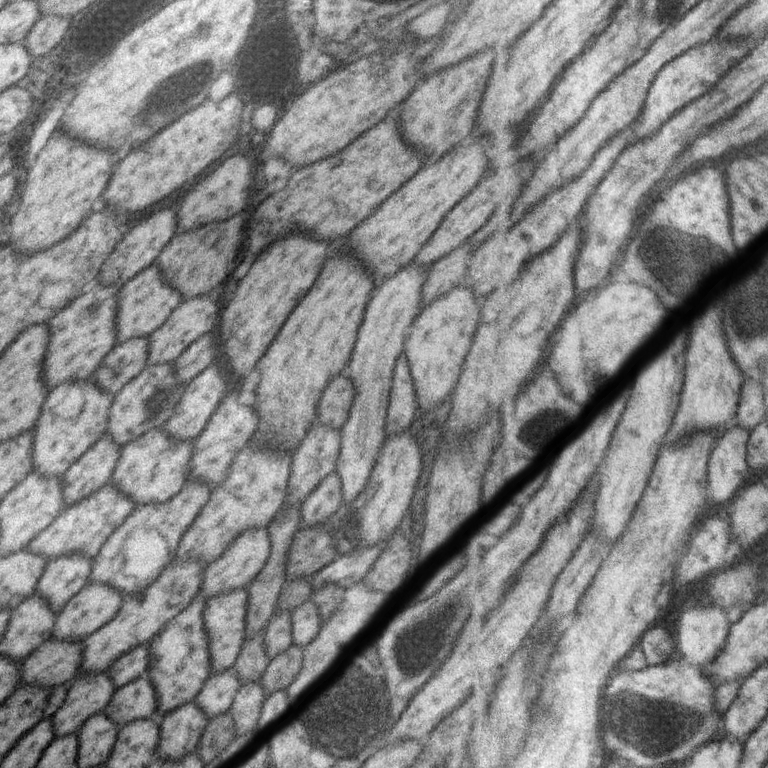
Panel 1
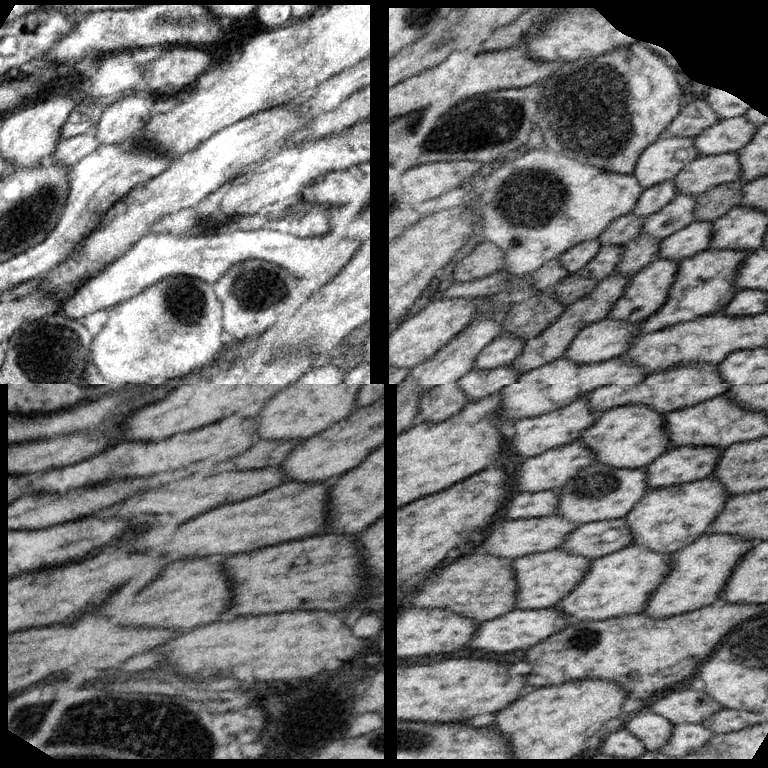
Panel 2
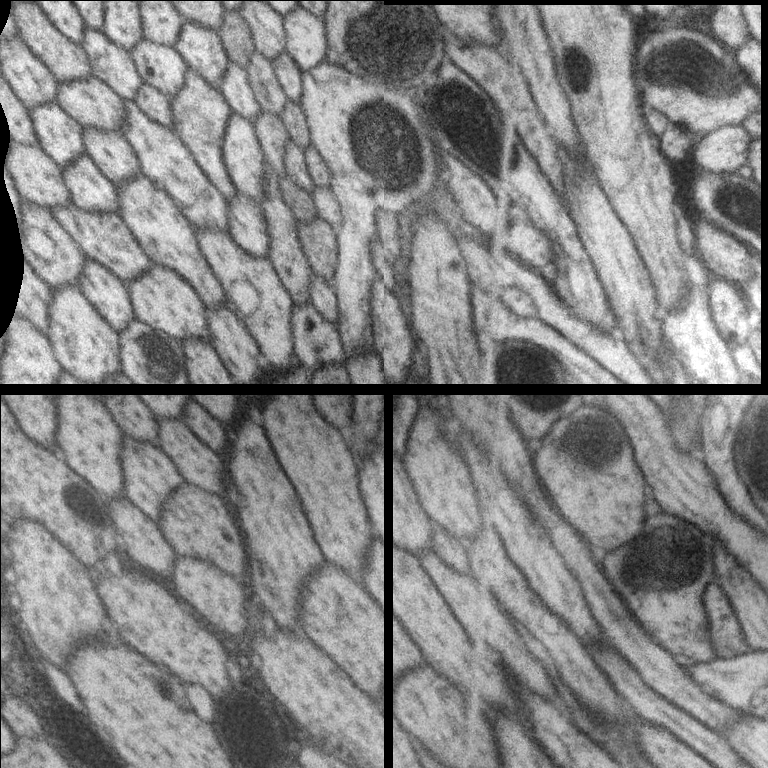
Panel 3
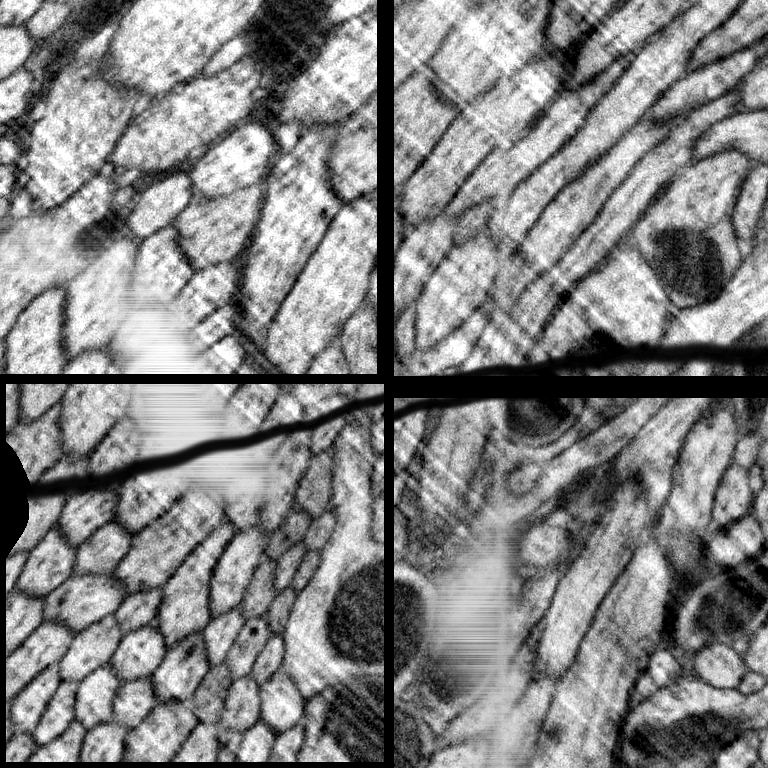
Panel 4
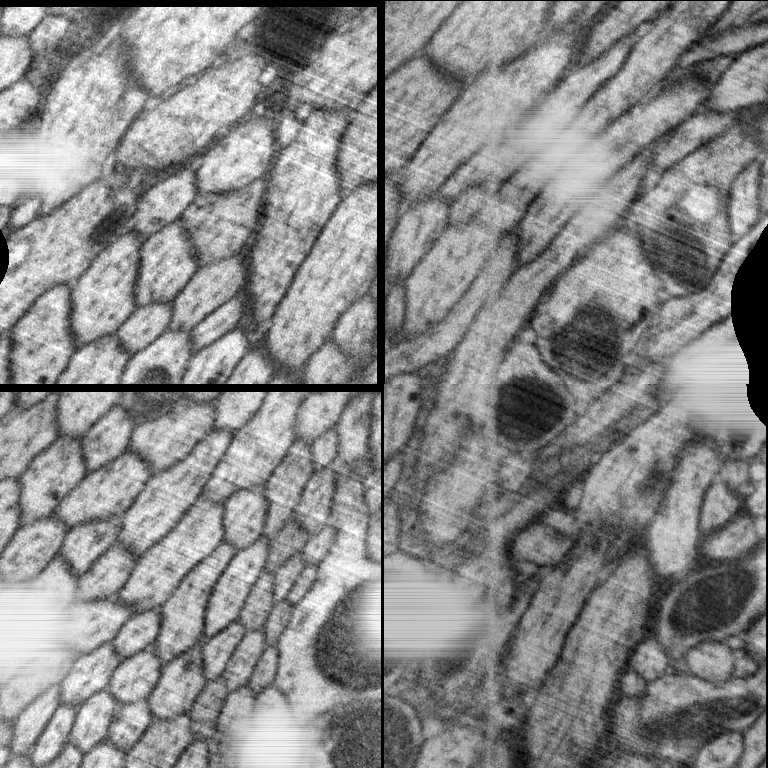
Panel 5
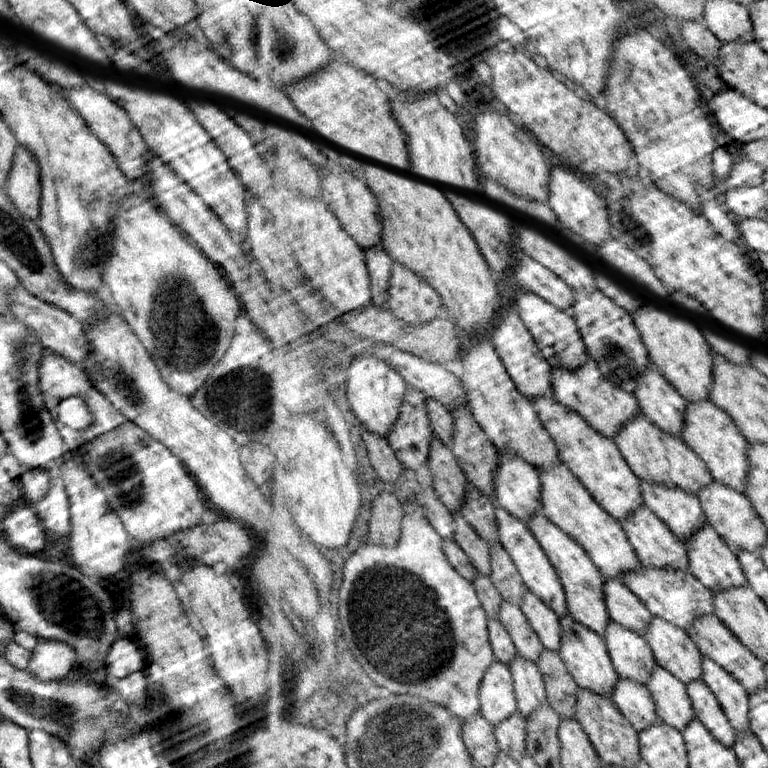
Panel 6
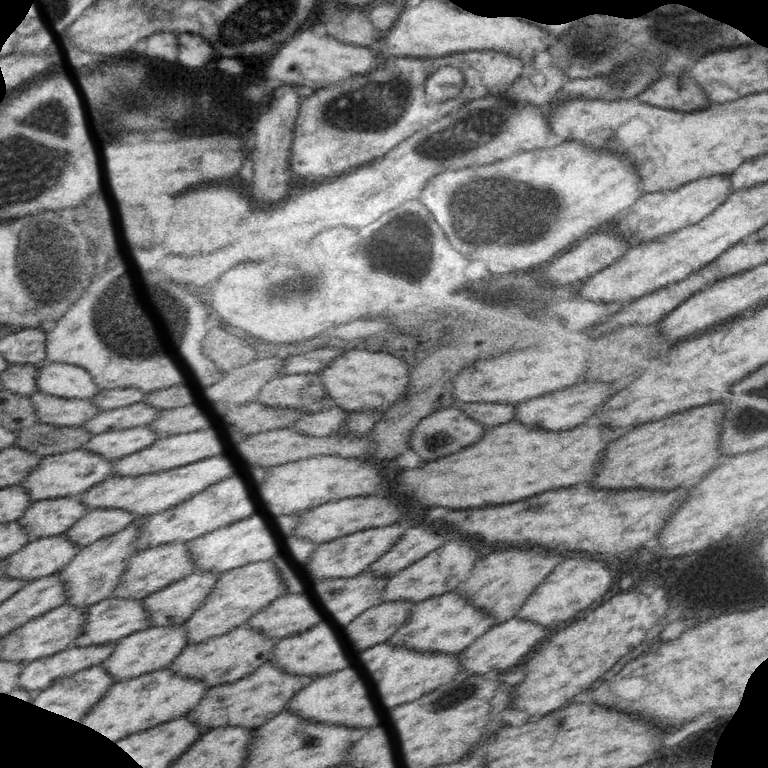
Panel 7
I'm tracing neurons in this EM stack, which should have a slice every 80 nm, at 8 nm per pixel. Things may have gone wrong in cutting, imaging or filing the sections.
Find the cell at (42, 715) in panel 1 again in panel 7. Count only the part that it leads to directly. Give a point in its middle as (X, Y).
(28, 601)

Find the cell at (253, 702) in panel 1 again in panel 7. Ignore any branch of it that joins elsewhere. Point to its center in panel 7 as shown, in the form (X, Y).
(139, 413)

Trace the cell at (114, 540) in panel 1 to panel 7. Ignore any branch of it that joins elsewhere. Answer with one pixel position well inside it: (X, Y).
(259, 536)

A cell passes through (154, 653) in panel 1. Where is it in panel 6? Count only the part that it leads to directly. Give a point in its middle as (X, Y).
(583, 585)

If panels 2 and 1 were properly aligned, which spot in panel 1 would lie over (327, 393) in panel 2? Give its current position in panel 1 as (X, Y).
(438, 343)

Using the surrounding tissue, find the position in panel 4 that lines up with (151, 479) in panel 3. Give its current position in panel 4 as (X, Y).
(154, 279)

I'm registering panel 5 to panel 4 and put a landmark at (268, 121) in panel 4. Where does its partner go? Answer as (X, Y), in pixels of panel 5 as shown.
(265, 124)

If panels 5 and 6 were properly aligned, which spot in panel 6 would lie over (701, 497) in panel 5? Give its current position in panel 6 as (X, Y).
(67, 490)

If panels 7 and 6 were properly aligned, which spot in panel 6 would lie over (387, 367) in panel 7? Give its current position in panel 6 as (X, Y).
(360, 368)

